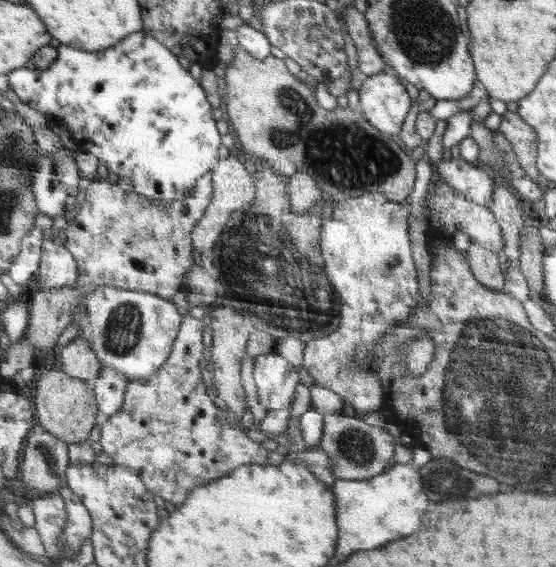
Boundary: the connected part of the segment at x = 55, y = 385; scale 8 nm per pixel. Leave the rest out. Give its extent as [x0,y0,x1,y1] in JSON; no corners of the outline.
[33,366,96,442]

